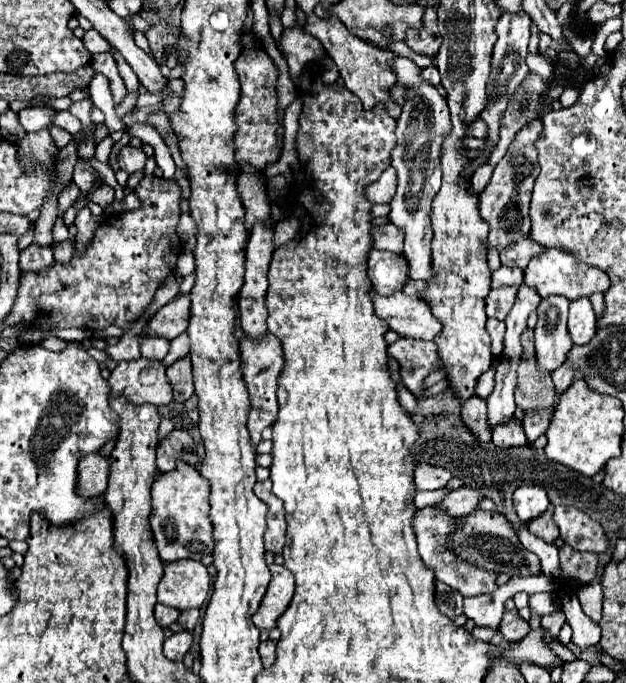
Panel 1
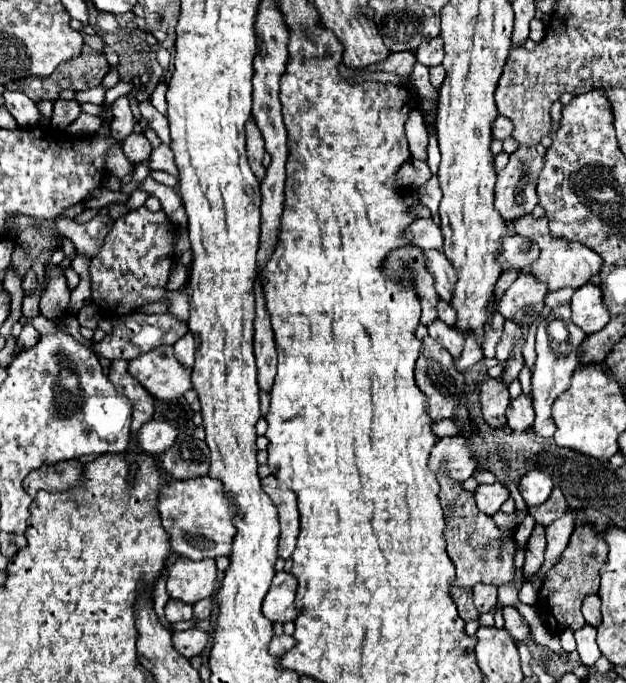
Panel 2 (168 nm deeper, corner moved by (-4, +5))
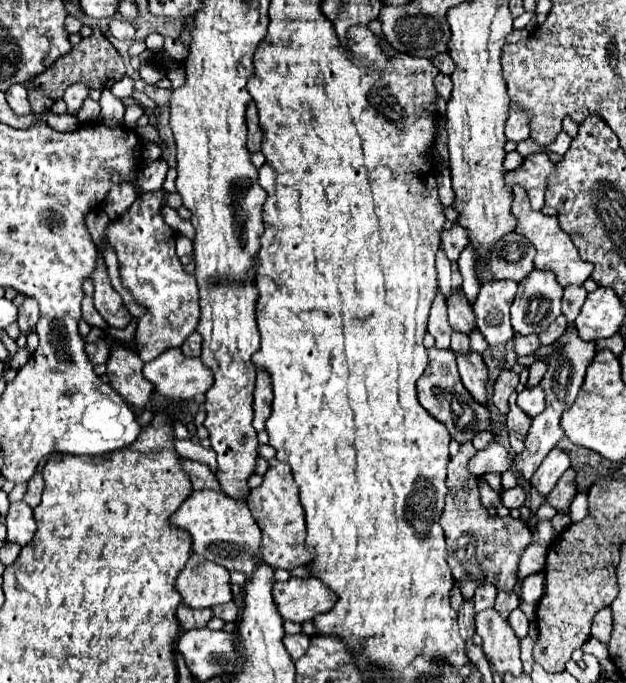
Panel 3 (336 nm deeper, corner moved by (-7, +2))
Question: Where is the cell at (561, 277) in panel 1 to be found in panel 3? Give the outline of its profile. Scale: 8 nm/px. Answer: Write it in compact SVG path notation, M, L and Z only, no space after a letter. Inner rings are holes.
M518 186L514 188L514 204L512 204L512 214L514 218L518 220L516 224L516 232L526 236L534 246L536 246L536 258L534 258L534 266L538 270L552 270L556 274L556 280L558 284L564 288L564 286L570 286L570 284L576 284L576 286L582 286L586 278L590 278L592 270L594 270L594 264L590 262L584 262L576 250L576 246L572 244L570 236L560 228L558 224L558 218L556 216L544 216L542 212L536 212L530 208L528 204L528 198L526 198L526 192Z

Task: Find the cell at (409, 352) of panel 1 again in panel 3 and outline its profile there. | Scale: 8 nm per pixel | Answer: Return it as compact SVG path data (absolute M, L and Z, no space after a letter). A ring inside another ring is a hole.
M430 348L428 350L428 356L430 356L430 364L426 368L426 372L422 374L422 378L418 380L418 400L420 404L440 422L446 424L450 436L454 440L458 440L460 444L462 442L468 442L472 440L474 432L480 432L480 430L490 430L490 414L488 410L476 402L468 390L462 386L460 378L458 378L458 370L456 370L456 358L452 358L452 352L450 350L438 350L438 348Z

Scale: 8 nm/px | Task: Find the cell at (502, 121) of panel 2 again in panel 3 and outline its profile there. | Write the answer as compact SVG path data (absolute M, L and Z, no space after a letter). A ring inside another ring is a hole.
M510 104L510 118L506 122L506 138L512 142L522 142L528 138L528 134L530 134L528 116L524 114L524 110Z

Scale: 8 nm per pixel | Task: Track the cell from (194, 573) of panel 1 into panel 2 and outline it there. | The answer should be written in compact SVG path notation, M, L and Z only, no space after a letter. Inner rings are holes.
M177 557L177 561L167 571L167 591L171 599L181 599L183 603L197 603L215 593L217 567L215 559L191 561Z

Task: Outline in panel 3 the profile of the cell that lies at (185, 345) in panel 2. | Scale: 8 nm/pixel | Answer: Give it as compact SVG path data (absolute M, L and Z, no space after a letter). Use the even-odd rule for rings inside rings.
M192 332L182 344L182 352L188 358L196 358L196 356L200 356L200 346L202 346L202 336L198 332Z

